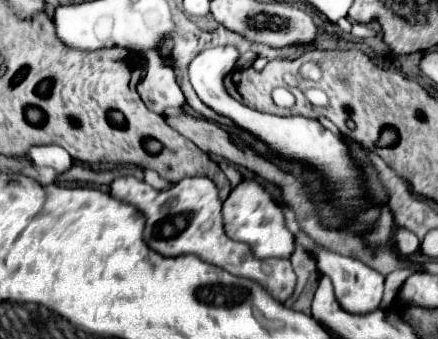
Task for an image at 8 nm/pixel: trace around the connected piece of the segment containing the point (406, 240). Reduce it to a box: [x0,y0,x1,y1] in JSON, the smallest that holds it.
[395,225,419,255]

